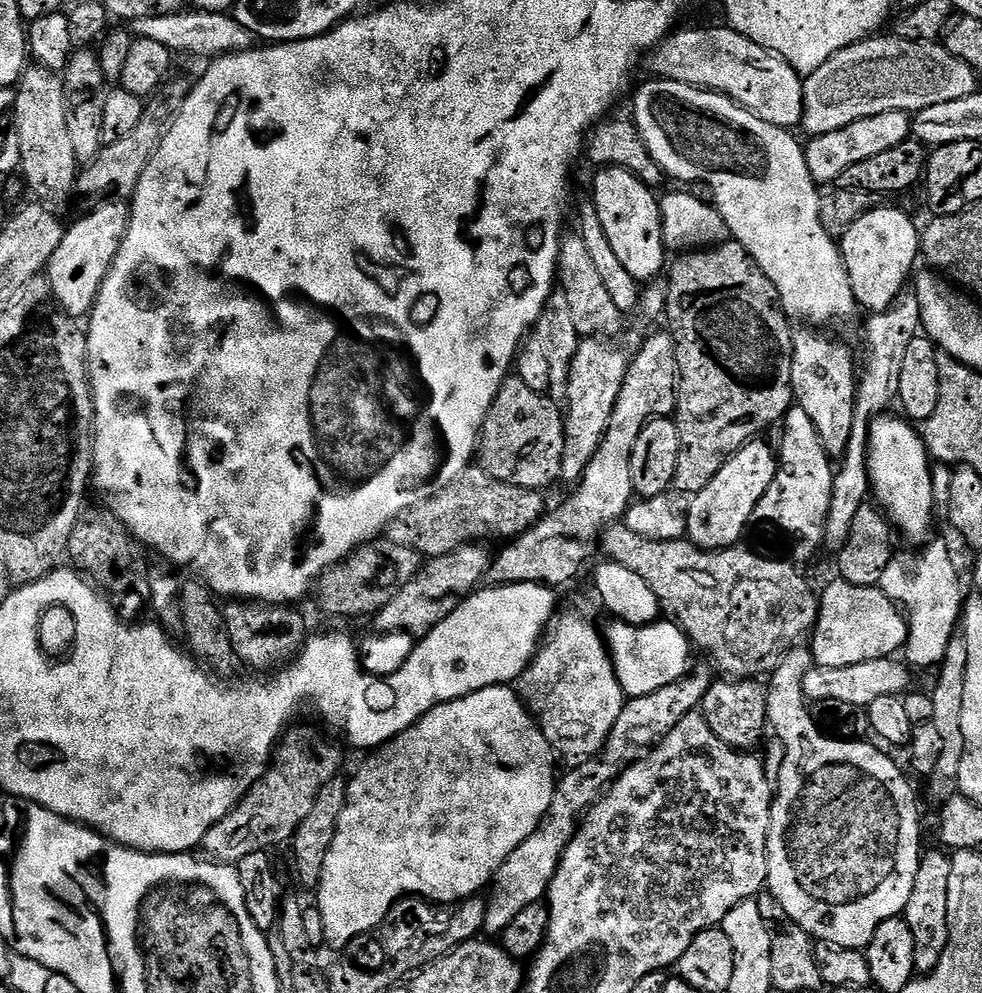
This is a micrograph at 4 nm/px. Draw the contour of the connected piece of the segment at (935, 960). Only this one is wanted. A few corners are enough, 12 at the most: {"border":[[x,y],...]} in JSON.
{"border":[[947,851],[920,857],[902,918],[917,973],[942,962],[950,938]]}

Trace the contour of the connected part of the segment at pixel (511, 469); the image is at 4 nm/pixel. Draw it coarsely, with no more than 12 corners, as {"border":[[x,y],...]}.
{"border":[[512,378],[496,398],[478,464],[519,488],[564,470],[566,416]]}

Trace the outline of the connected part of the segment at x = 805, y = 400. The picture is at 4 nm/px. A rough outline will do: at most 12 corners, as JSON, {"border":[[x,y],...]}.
{"border":[[824,330],[795,333],[792,391],[829,457],[848,451],[858,368]]}

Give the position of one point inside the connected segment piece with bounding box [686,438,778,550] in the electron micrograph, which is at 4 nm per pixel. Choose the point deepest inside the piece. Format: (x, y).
(720, 513)

